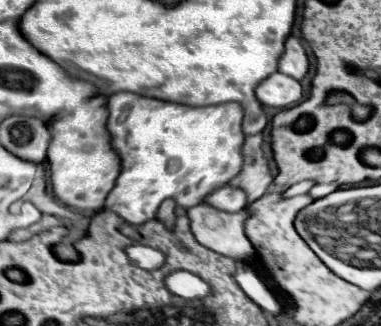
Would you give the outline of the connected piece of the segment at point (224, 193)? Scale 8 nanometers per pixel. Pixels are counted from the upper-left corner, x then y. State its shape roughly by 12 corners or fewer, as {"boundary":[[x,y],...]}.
{"boundary":[[215,188],[201,204],[225,212],[243,210],[243,192]]}

